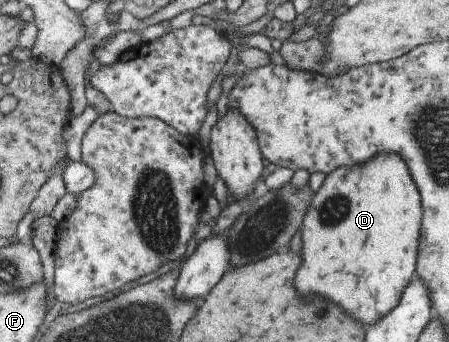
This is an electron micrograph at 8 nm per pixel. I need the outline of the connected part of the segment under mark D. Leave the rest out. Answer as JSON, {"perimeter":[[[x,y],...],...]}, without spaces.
{"perimeter":[[[382,152],[366,164],[338,168],[326,176],[322,188],[314,196],[312,210],[306,216],[302,238],[304,268],[300,268],[300,276],[296,276],[296,286],[304,294],[324,294],[338,304],[344,304],[352,316],[372,326],[398,304],[402,290],[412,280],[418,252],[420,216],[418,190],[398,154]]]}

